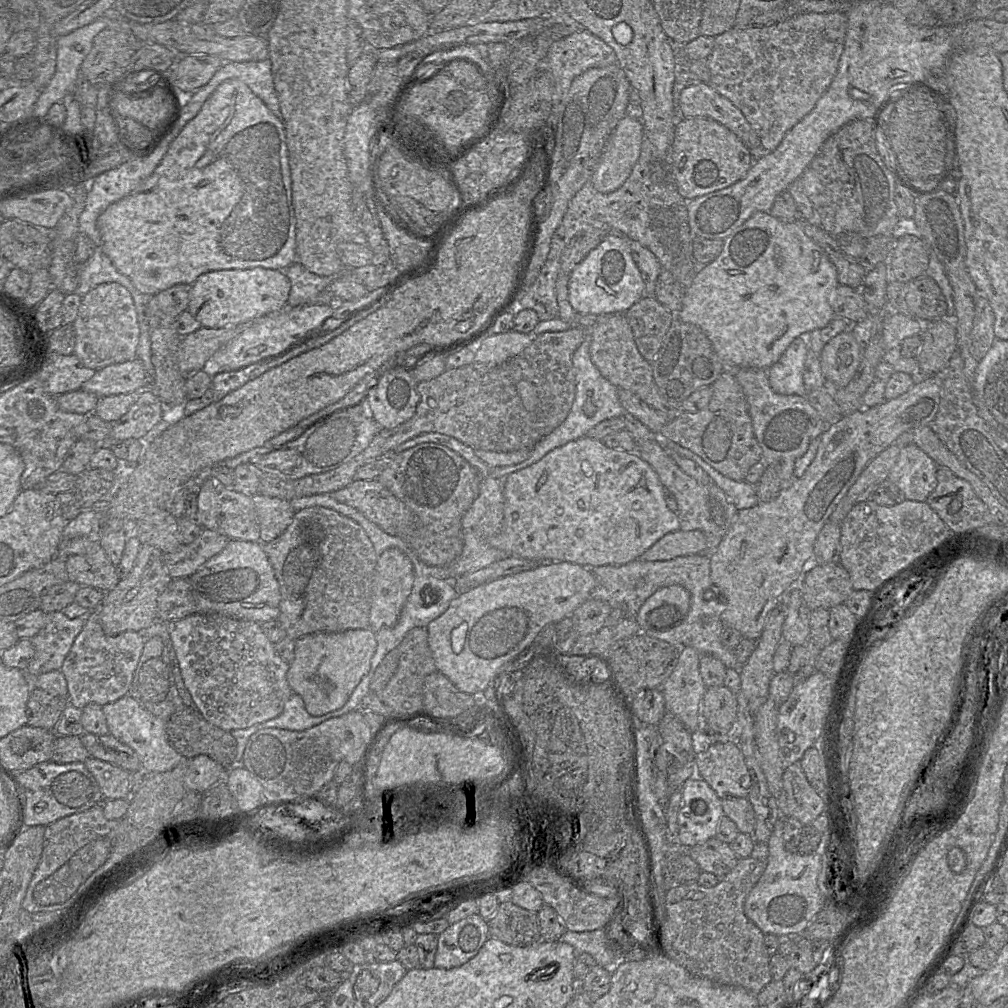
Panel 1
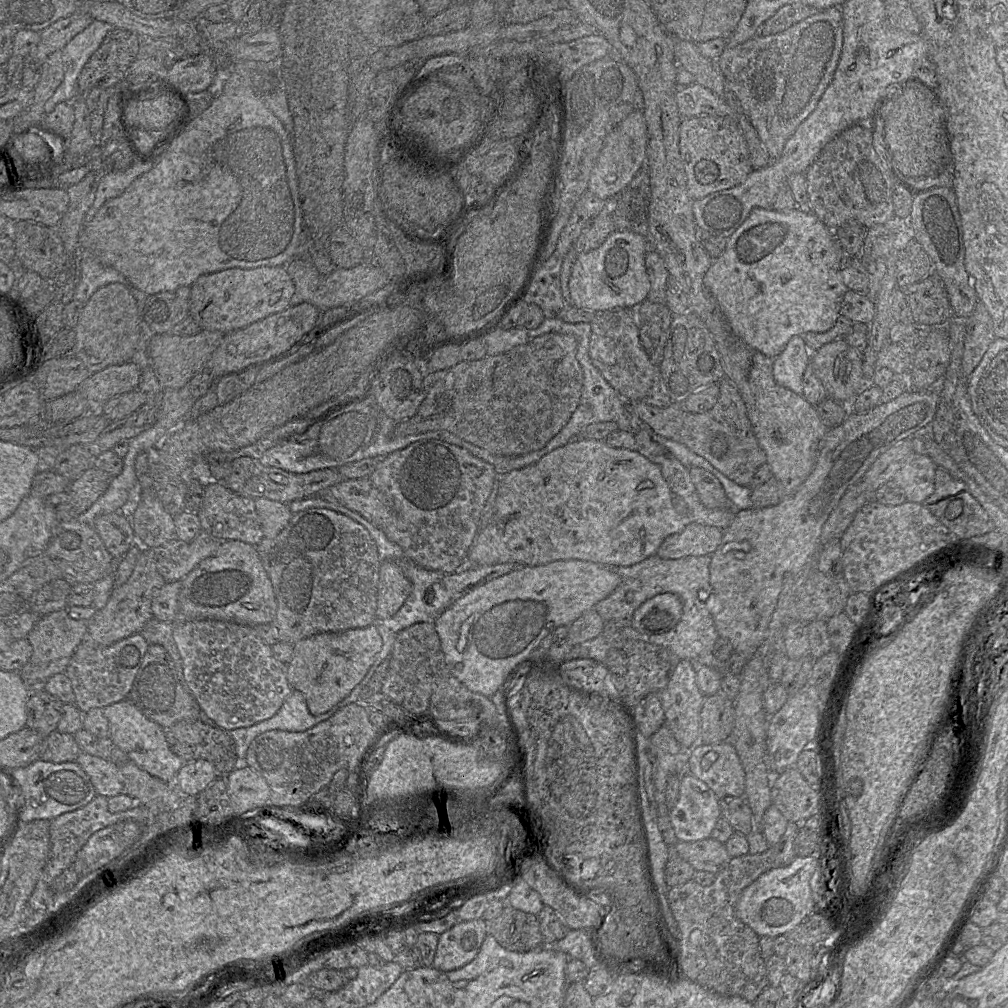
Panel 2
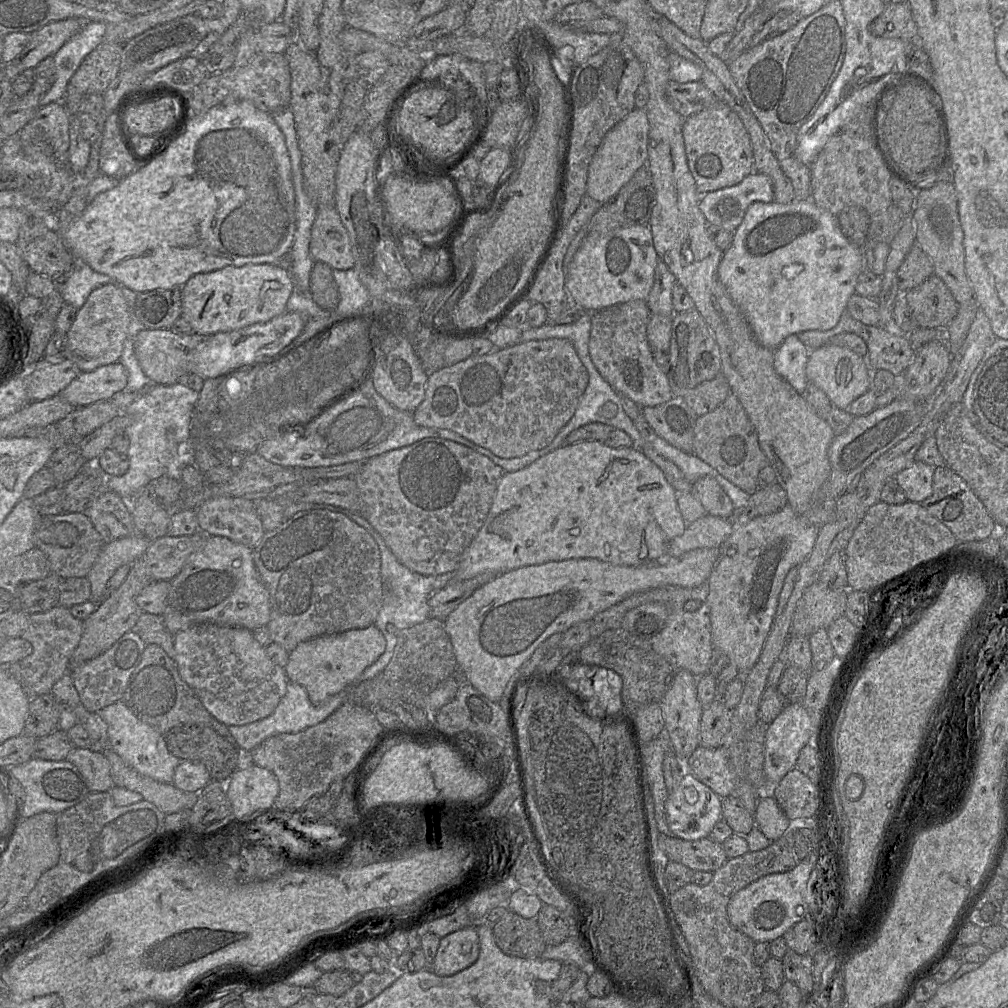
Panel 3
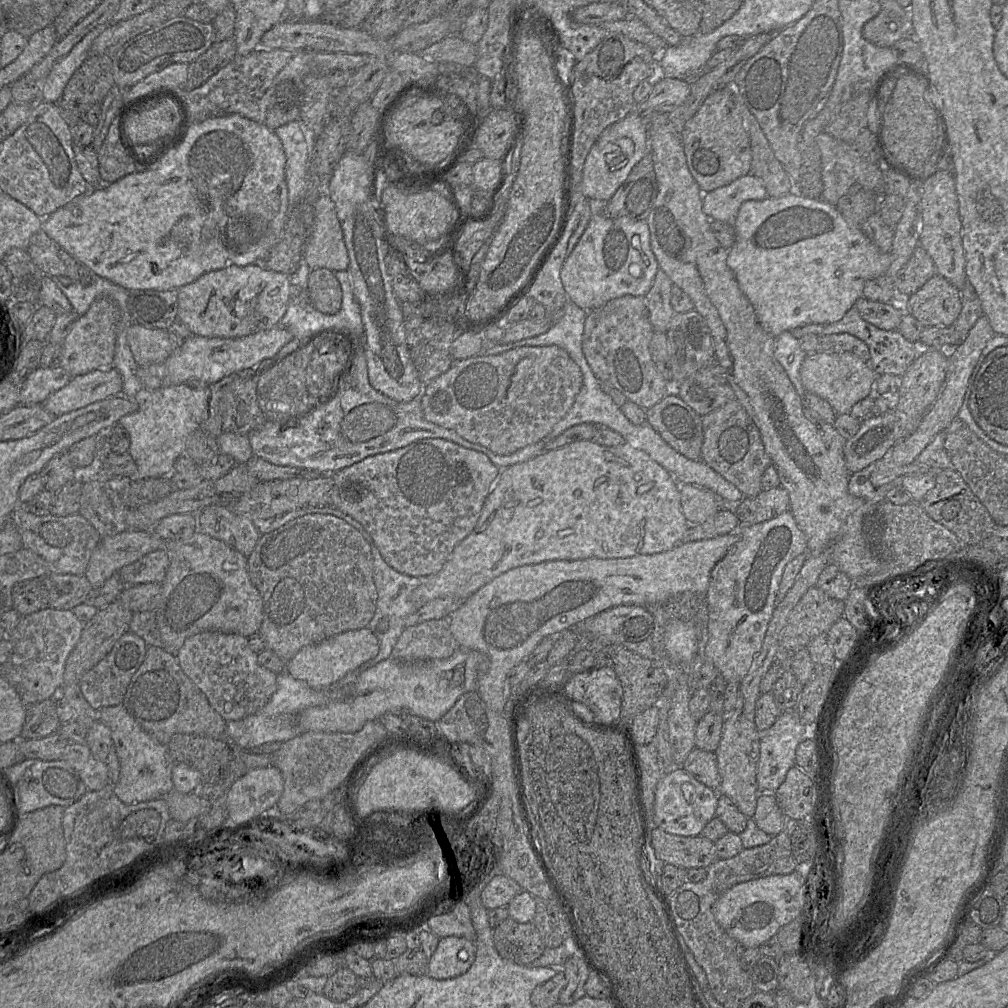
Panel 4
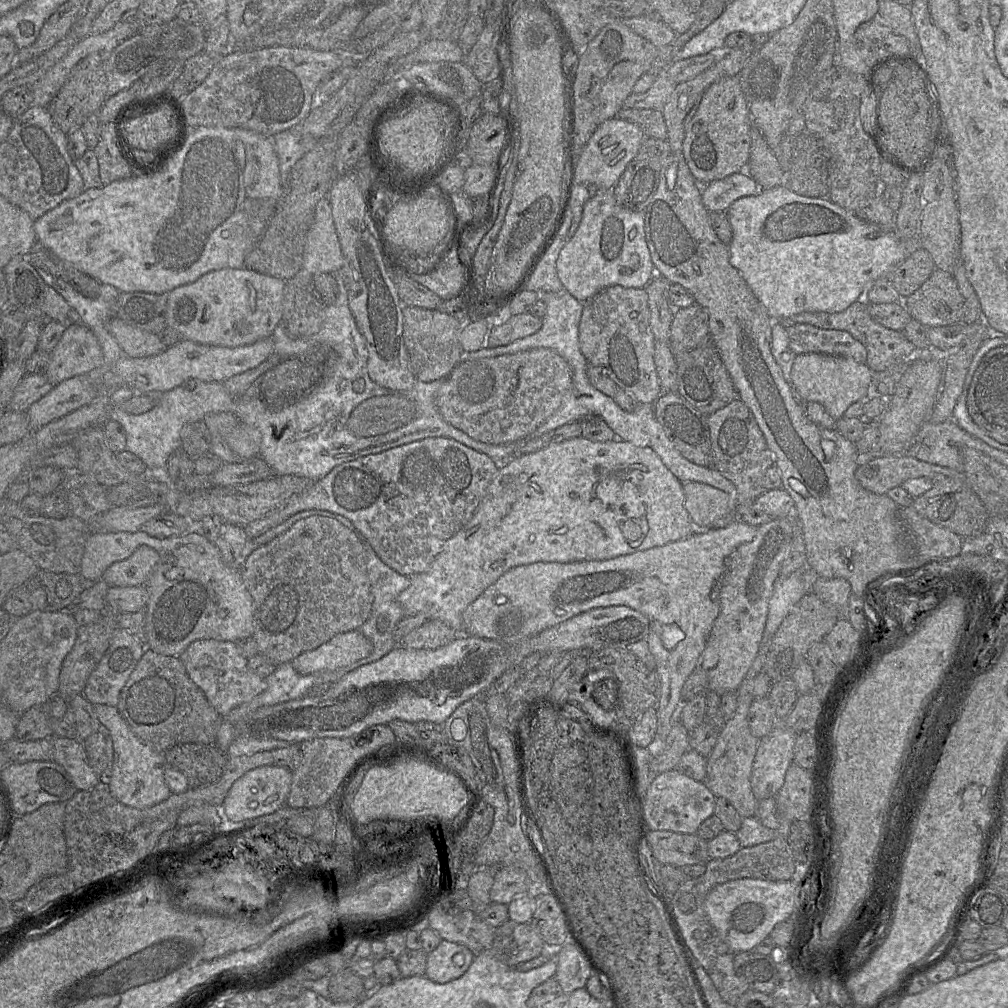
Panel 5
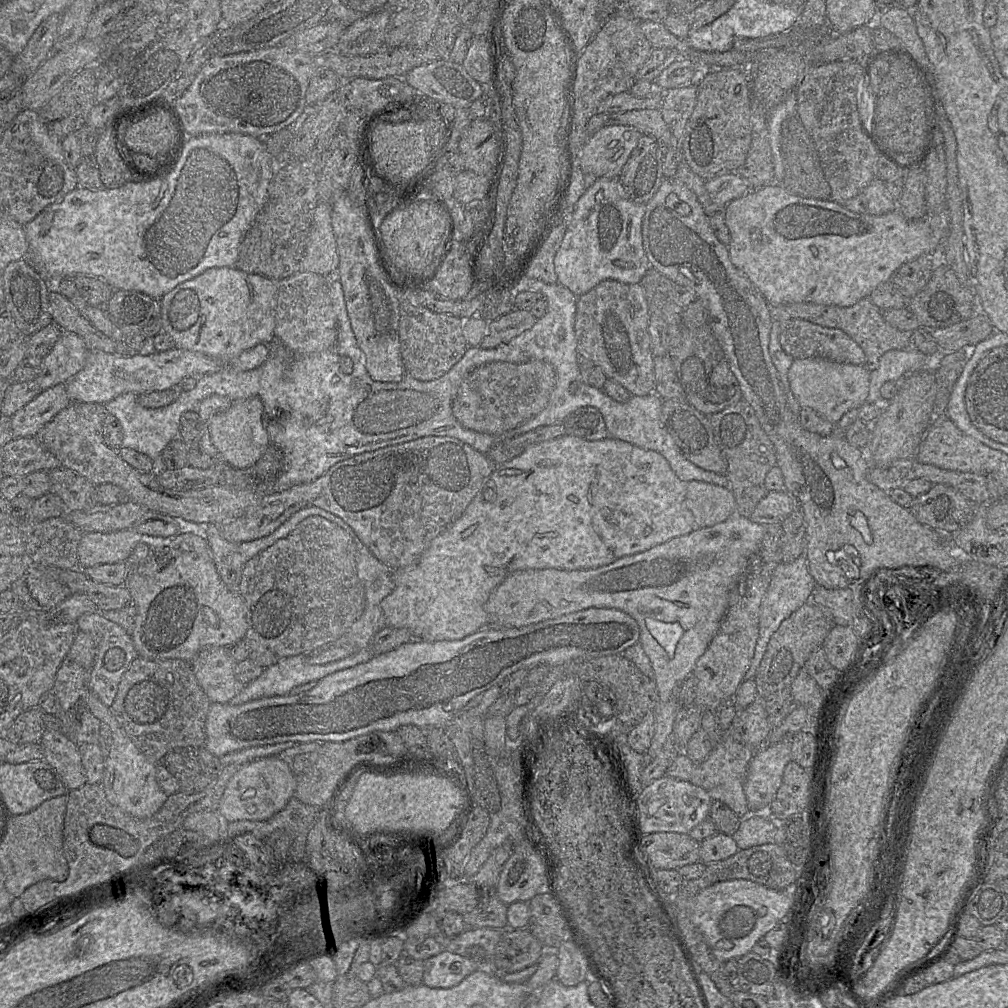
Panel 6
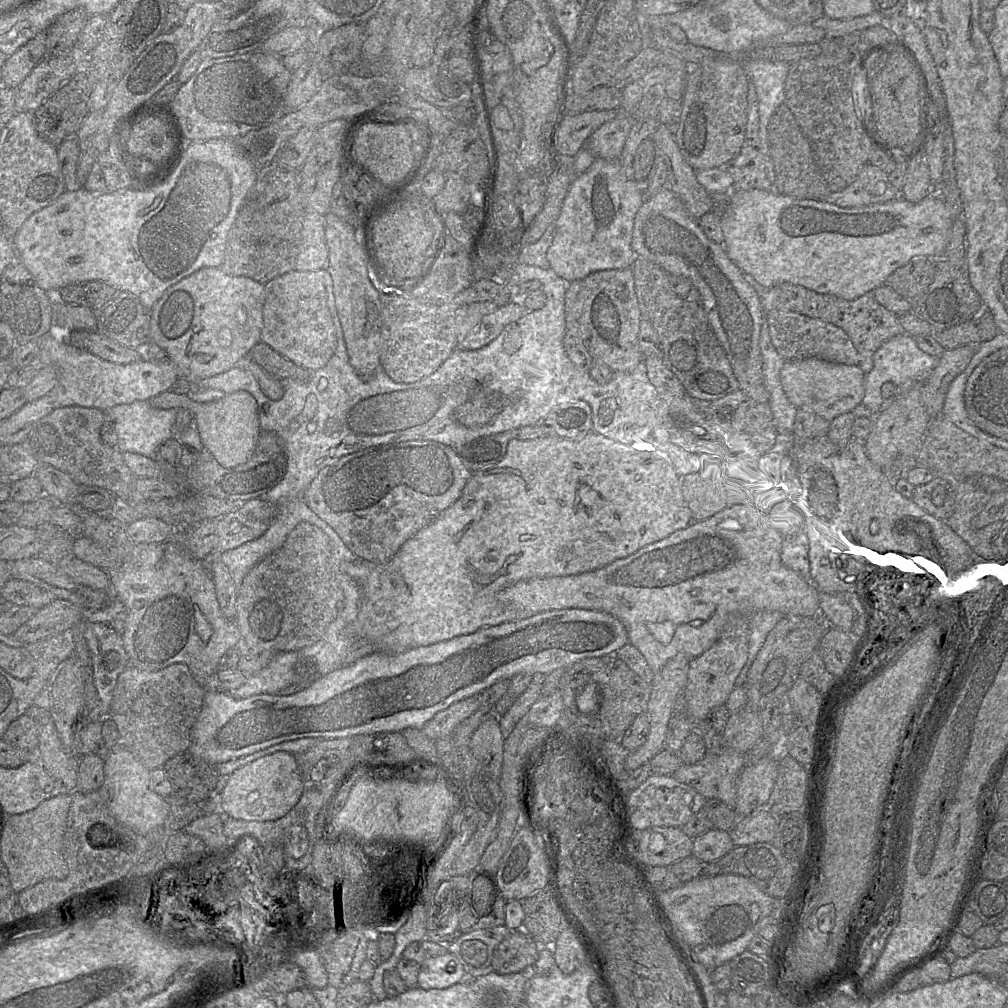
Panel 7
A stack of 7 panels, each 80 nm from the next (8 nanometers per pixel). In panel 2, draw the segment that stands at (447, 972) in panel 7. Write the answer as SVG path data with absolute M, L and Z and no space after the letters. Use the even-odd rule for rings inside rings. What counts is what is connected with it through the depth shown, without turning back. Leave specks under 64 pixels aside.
M482 918L459 921L441 933L432 967L451 971L474 959L487 935L487 923Z

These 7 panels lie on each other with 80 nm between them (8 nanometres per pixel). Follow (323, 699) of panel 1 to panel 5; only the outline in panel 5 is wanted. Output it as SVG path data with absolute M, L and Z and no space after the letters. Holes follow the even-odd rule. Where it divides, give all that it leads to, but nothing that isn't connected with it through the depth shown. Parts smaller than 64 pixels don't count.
M359 630L335 635L316 649L301 653L291 661L301 675L344 668L373 652L373 643Z

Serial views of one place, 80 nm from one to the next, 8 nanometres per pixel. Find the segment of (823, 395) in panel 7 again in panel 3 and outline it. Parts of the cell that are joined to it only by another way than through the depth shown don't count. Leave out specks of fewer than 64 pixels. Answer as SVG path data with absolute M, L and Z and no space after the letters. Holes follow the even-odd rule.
M825 344L810 351L806 364L806 377L829 397L837 408L847 410L859 396L871 389L871 369L866 361L853 350L832 344Z

